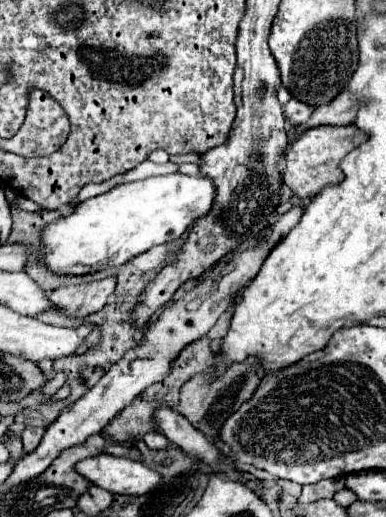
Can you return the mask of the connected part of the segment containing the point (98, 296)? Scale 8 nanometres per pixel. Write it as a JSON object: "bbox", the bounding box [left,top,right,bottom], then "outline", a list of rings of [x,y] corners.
{"bbox":[50,276,116,318],"outline":[[[106,276],[102,280],[94,280],[88,284],[76,284],[76,286],[62,286],[58,290],[52,290],[50,300],[58,306],[58,310],[64,310],[66,314],[76,314],[76,318],[84,318],[86,314],[92,314],[100,310],[106,304],[106,298],[116,288],[116,276]]]}

